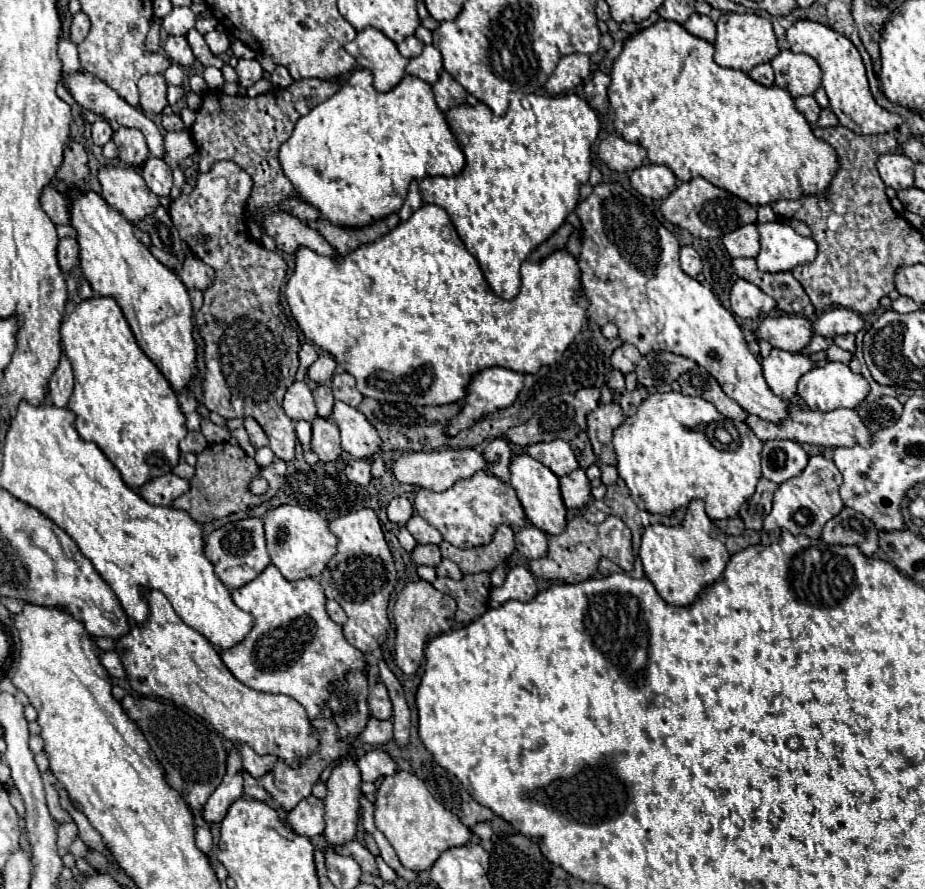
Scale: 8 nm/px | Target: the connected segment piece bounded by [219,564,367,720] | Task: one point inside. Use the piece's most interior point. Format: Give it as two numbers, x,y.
294,648

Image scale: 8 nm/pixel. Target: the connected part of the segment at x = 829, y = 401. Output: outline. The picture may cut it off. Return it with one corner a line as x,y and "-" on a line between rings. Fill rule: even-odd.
827,362
801,376
797,394
811,410
829,412
835,408
857,408
869,390
869,382
861,374
853,374
847,364

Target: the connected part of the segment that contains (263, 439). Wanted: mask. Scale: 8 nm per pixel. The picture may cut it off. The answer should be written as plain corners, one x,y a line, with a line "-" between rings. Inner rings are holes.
245,418
245,430
247,430
247,434
249,434
249,438
251,438
251,444
253,444
255,448
261,448
261,446
267,446
267,444
269,444
263,428
257,424
255,418

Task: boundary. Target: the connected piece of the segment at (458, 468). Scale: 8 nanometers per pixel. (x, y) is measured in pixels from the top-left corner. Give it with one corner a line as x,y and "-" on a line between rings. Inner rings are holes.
473,448
463,450
441,450
441,452
413,452
413,454
399,454
393,460
393,474
403,484
417,484
421,488
433,490
433,492
445,492
455,482
471,478
479,470
487,470
489,462
483,454
475,452

